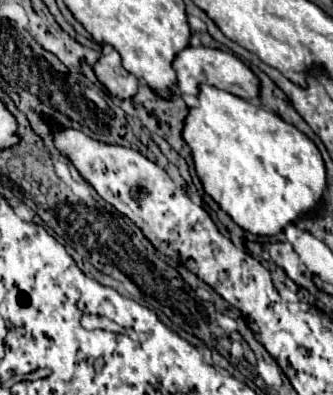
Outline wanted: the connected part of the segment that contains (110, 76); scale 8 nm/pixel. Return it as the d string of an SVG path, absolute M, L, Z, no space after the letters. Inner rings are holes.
M109 48L95 64L95 76L117 98L133 98L137 94L139 80L121 66L121 56L117 50Z

